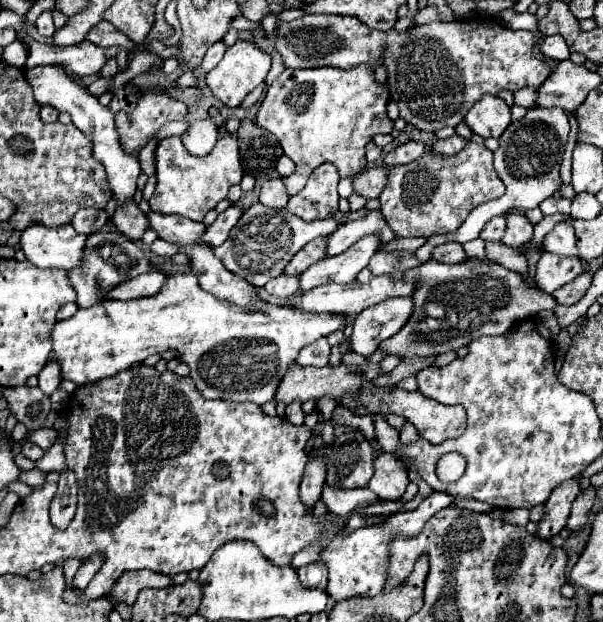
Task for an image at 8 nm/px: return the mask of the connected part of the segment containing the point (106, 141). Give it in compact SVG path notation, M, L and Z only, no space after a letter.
M35 66L31 70L25 70L25 76L33 88L33 94L35 94L35 100L39 106L53 106L59 112L71 114L73 124L93 142L93 156L105 166L107 180L109 180L109 186L111 186L117 206L127 204L137 192L137 178L139 178L141 170L139 170L139 160L135 156L127 156L119 146L119 134L115 130L113 112L109 112L109 108L101 106L97 102L97 98L87 92L87 88L79 86L59 66Z

